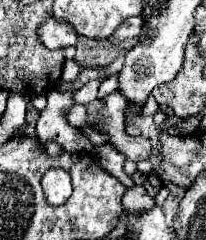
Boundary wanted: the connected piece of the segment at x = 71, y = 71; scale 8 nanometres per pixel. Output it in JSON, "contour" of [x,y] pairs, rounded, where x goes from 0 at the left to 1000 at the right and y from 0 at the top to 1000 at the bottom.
{"contour":[[[320,254],[311,263],[311,296],[301,296],[301,329],[320,338],[320,346],[359,346],[369,329],[379,329],[379,313],[388,313],[388,296],[408,296],[417,279],[408,271],[379,271],[369,254]]]}

